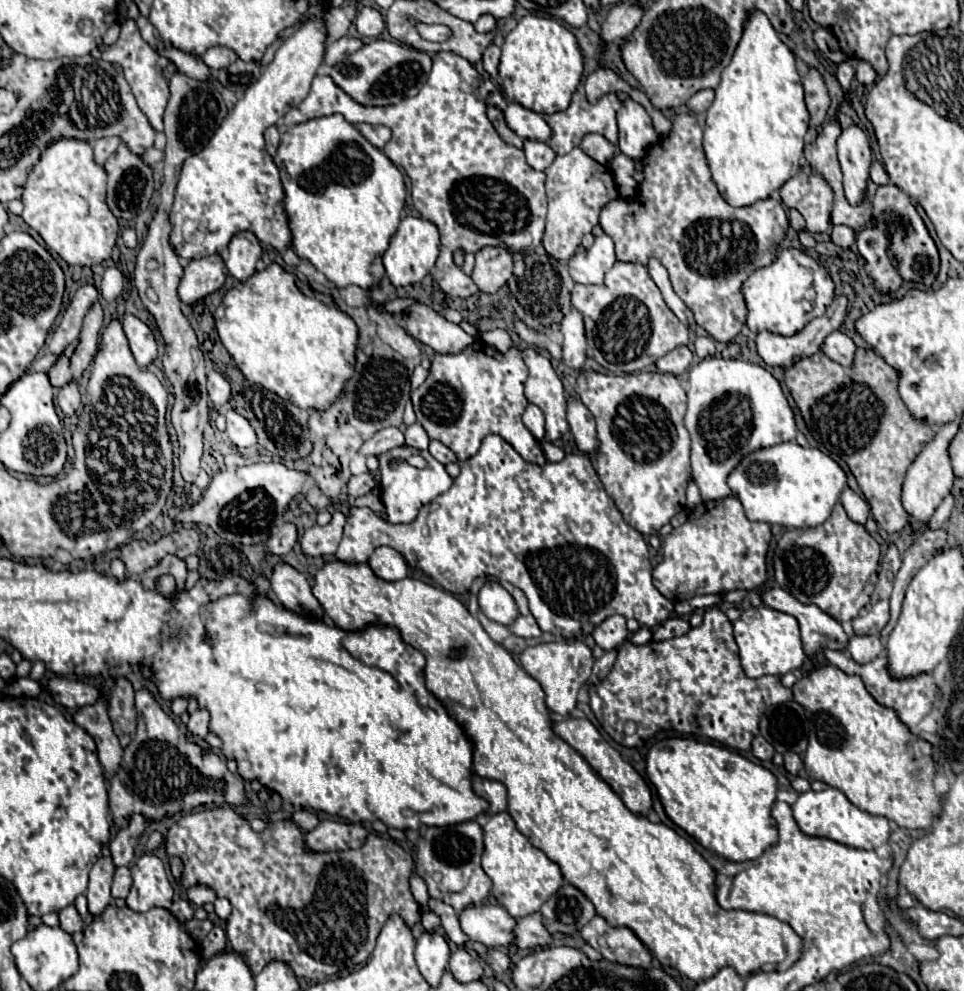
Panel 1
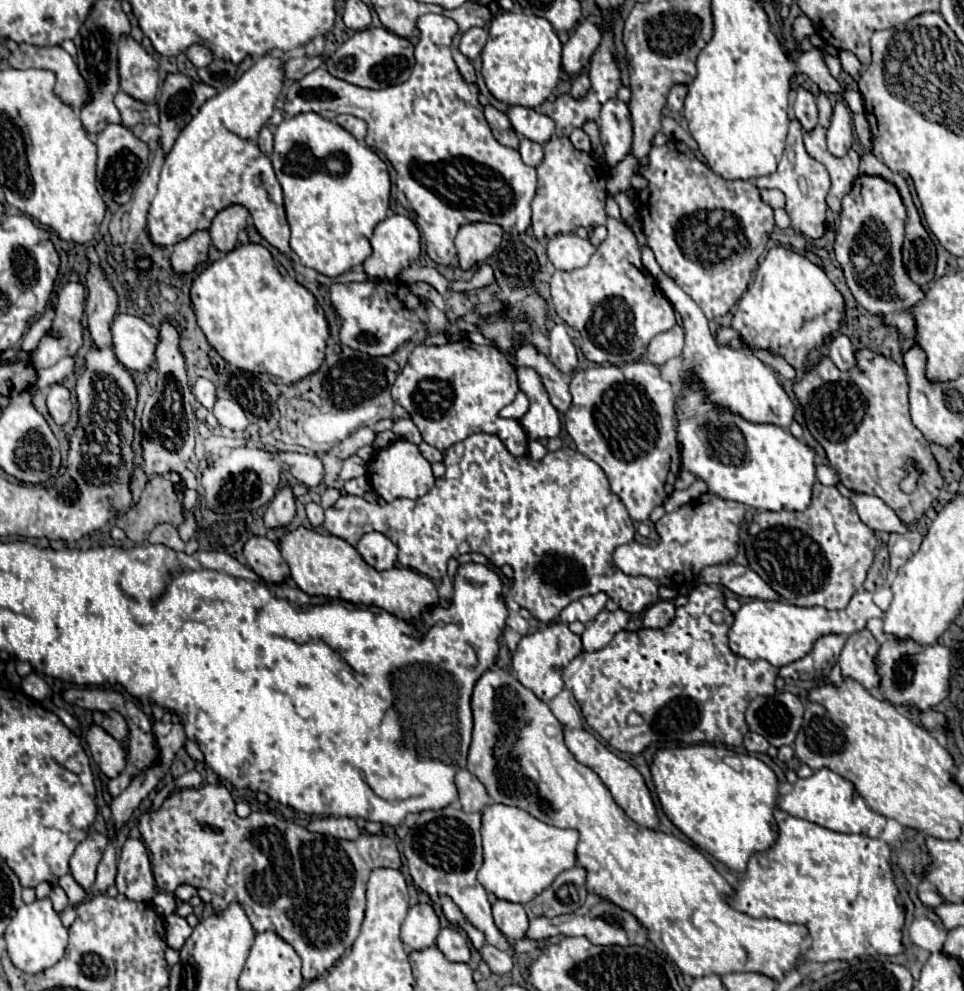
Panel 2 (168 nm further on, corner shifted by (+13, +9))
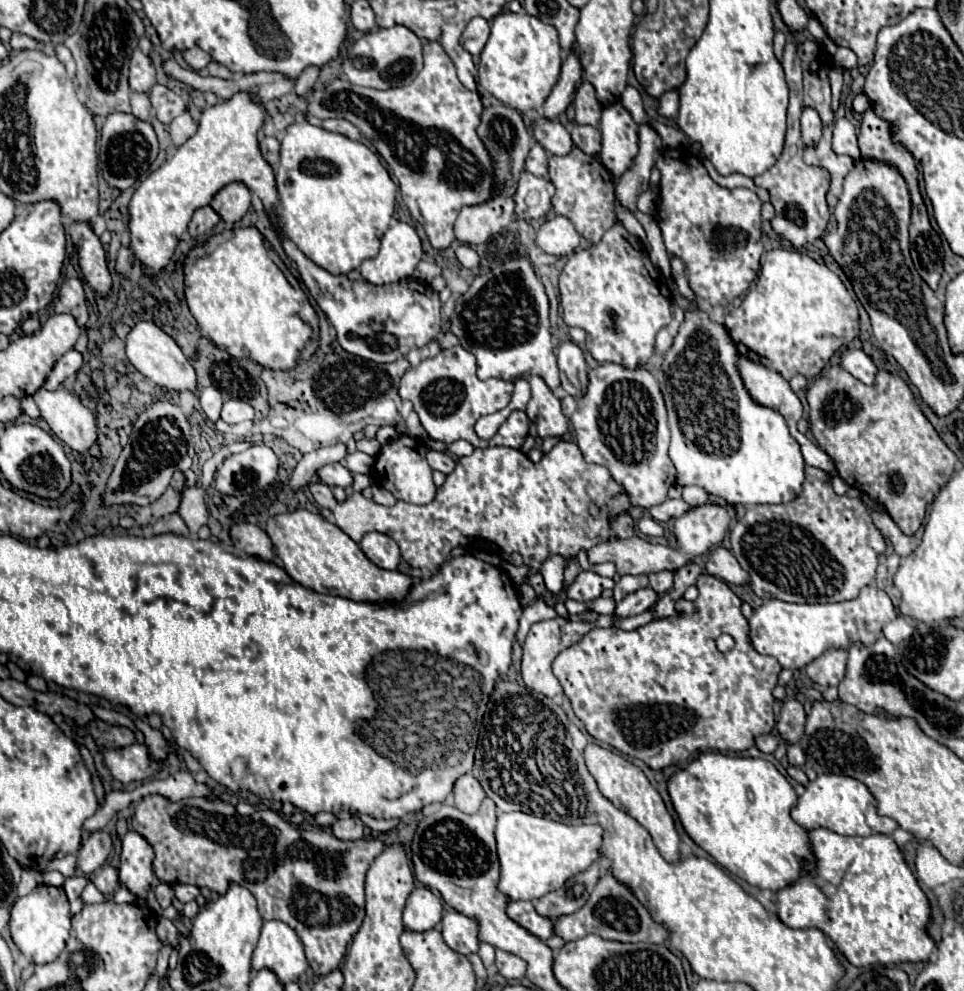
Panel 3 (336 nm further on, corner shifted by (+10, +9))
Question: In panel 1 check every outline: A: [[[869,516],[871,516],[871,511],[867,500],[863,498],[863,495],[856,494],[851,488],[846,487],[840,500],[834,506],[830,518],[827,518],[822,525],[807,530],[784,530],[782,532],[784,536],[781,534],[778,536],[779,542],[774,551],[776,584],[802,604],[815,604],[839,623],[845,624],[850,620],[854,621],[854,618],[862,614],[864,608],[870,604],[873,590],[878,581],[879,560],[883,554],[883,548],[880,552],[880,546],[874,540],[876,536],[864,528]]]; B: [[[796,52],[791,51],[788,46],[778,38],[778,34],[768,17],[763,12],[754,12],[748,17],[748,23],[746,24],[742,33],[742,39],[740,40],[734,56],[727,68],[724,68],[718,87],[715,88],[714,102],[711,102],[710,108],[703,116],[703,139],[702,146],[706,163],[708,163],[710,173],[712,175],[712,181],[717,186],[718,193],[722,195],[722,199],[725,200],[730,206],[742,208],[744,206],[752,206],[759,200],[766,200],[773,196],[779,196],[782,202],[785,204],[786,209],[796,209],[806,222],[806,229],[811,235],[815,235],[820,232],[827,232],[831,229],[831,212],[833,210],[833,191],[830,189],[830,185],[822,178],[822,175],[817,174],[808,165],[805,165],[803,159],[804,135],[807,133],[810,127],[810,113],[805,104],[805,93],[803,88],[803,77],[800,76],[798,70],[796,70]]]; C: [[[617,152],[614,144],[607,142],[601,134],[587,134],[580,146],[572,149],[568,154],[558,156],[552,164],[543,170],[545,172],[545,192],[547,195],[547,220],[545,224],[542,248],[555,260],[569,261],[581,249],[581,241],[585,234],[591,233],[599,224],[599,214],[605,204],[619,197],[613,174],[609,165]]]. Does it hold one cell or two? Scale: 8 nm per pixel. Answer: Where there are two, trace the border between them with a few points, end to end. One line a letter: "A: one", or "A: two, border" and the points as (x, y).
A: two, border (839, 500), (845, 513), (854, 521), (864, 526)
B: two, border (802, 162), (798, 172), (778, 191), (778, 195)
C: two, border (578, 147), (594, 160), (608, 167)

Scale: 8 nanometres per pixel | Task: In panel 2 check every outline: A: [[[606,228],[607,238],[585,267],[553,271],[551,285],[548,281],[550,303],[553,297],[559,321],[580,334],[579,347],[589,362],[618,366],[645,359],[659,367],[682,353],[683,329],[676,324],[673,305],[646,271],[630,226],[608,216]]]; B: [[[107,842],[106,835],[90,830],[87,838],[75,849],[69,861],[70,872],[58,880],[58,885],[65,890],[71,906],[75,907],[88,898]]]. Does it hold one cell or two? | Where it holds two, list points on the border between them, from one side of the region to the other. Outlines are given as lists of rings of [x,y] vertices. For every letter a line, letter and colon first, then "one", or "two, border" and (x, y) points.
A: two, border (676, 324), (667, 330), (659, 332), (648, 343), (645, 350), (645, 358)
B: two, border (70, 871), (72, 877), (89, 891)

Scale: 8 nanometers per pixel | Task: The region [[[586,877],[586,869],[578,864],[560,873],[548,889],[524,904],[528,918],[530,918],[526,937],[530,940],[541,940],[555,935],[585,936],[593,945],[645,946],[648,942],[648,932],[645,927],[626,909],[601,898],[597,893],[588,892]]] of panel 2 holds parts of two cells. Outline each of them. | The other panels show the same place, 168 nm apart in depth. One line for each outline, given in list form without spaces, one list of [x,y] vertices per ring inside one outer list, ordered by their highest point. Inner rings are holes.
[[[581,864],[560,873],[548,889],[524,904],[528,918],[553,918],[580,909],[588,895],[586,877],[586,869]]]
[[[590,893],[580,909],[571,913],[557,915],[557,917],[535,917],[530,918],[529,930],[526,937],[536,940],[547,939],[548,937],[563,935],[565,937],[585,936],[593,945],[620,945],[645,946],[648,942],[648,932],[645,927],[639,923],[639,920],[632,913],[614,905],[612,901],[601,898],[597,893]]]

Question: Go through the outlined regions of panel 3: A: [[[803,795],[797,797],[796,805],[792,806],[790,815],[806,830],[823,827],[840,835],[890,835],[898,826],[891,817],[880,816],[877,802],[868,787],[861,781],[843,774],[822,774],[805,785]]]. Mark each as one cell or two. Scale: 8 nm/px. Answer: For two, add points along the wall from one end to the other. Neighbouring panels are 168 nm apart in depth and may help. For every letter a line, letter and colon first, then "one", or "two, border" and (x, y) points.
A: one

